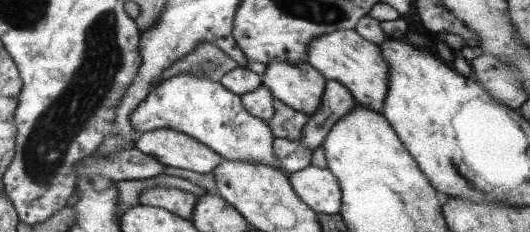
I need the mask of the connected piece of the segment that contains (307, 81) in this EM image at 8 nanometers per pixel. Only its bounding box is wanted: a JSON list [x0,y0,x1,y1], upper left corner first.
[261,61,326,117]

